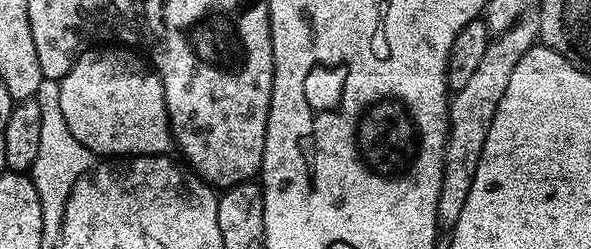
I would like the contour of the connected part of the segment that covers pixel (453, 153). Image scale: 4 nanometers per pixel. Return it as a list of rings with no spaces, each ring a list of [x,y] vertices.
[[[533,16],[521,18],[510,30],[505,30],[490,41],[487,52],[483,52],[479,69],[467,79],[463,88],[452,95],[449,104],[449,143],[445,146],[445,179],[436,207],[442,227],[451,228],[459,220],[463,204],[467,204],[467,192],[471,192],[471,180],[475,180],[475,168],[479,164],[491,120],[495,120],[495,108],[499,108],[499,100],[503,100],[503,92],[507,92],[507,84],[511,80],[511,72],[515,72],[515,64],[523,60],[525,53],[538,38],[538,19]]]

